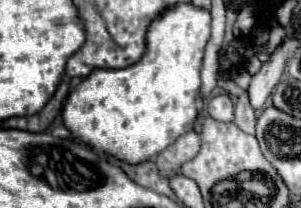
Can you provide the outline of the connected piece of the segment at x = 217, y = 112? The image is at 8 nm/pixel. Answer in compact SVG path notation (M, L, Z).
M215 96L207 104L207 112L211 118L219 122L231 122L233 120L233 104L229 96Z

